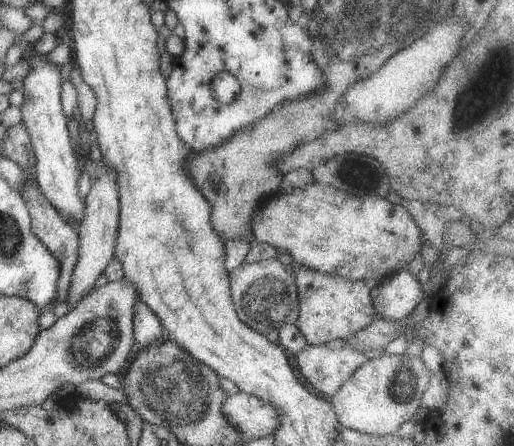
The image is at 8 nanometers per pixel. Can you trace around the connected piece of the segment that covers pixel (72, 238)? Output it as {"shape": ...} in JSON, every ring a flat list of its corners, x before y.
{"shape":[[32,166,30,169,24,169,24,172,31,176,28,178,28,182,24,184,24,188,20,190,22,200,25,200,28,207,29,215,31,216,31,229,36,238,42,241,44,246,54,255,54,258,58,260,60,264,60,276,58,277,58,290,56,290,56,303,66,301,68,296,68,288,70,288,70,276,76,266,78,260,78,246,79,246,79,234,78,229,74,228,67,220,48,202,46,196,38,182,36,182,36,166]]}

